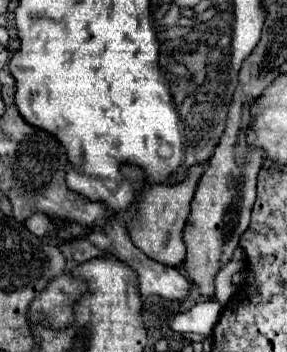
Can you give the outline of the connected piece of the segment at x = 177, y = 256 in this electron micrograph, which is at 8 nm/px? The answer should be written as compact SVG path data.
M193 166L187 174L187 180L181 184L151 186L139 198L135 216L127 218L125 226L127 226L127 234L129 234L131 242L151 260L161 262L161 264L169 262L169 266L179 266L183 262L183 256L185 256L183 226L189 216L189 204L193 200L193 192L195 192L195 186L197 186L197 180L201 178L201 174L203 174L203 166Z

